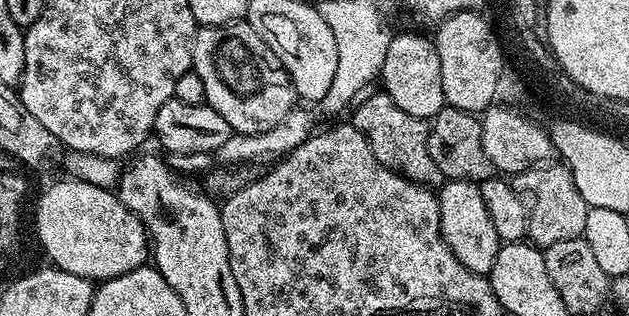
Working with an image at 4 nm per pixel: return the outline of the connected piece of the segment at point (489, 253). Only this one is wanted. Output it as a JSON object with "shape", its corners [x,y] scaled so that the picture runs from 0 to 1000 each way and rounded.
{"shape":[[[719,566],[701,582],[695,620],[703,756],[712,788],[719,788],[725,826],[731,826],[731,839],[738,839],[750,864],[777,873],[782,839],[789,839],[795,759],[789,712],[776,674],[776,649],[769,649],[765,589],[749,579],[746,566]]]}

